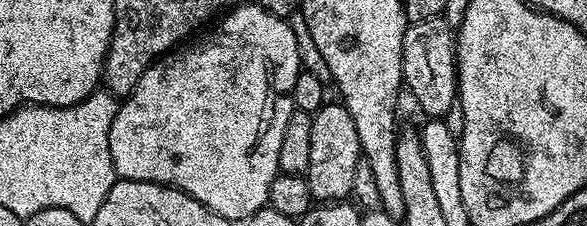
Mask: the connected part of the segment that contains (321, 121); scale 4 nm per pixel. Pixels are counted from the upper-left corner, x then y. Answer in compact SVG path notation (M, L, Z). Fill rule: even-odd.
M327 102L312 116L312 150L308 157L308 170L304 173L310 195L318 202L342 202L352 193L352 178L362 159L360 138L356 138L356 122L341 102Z

